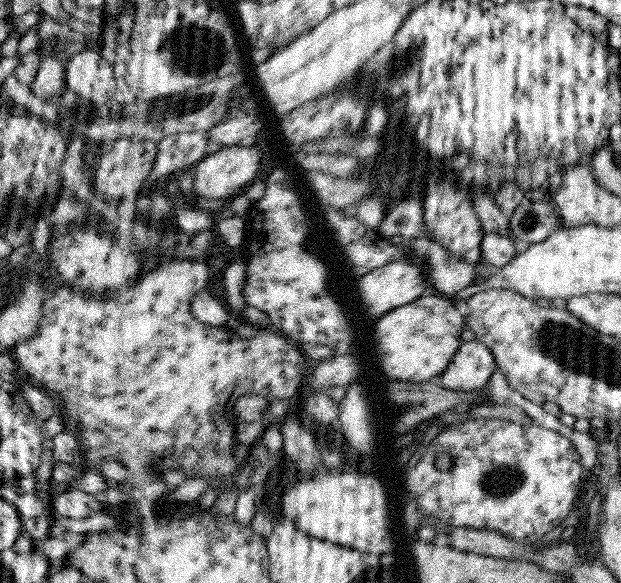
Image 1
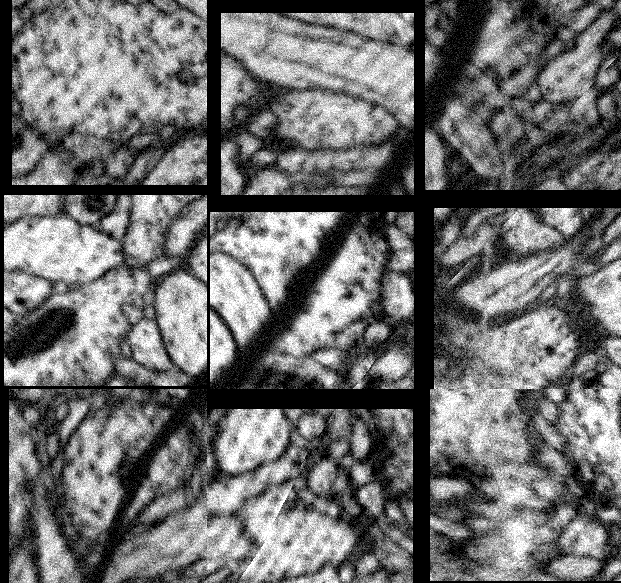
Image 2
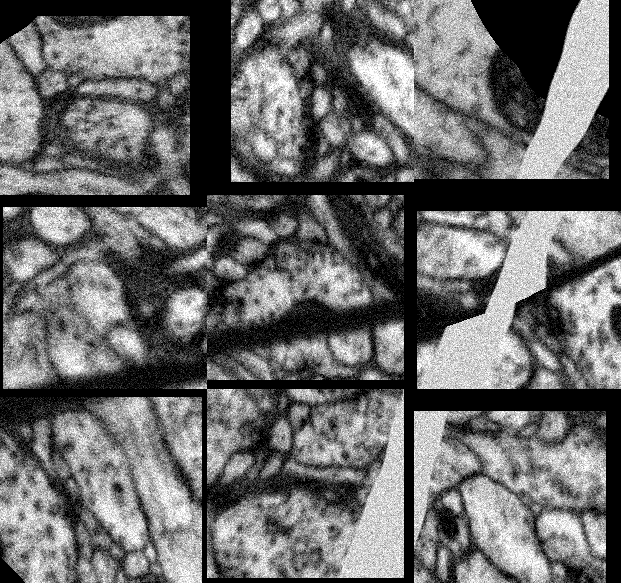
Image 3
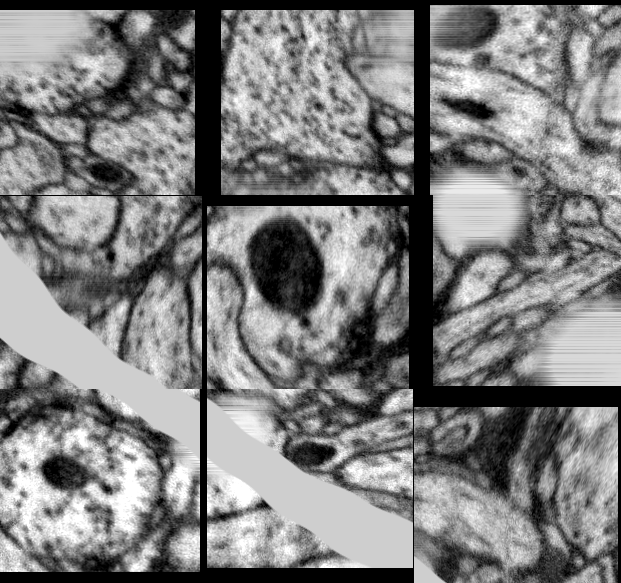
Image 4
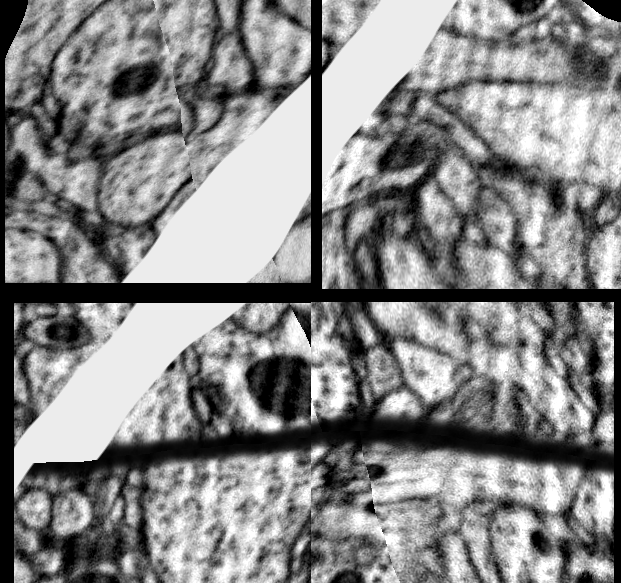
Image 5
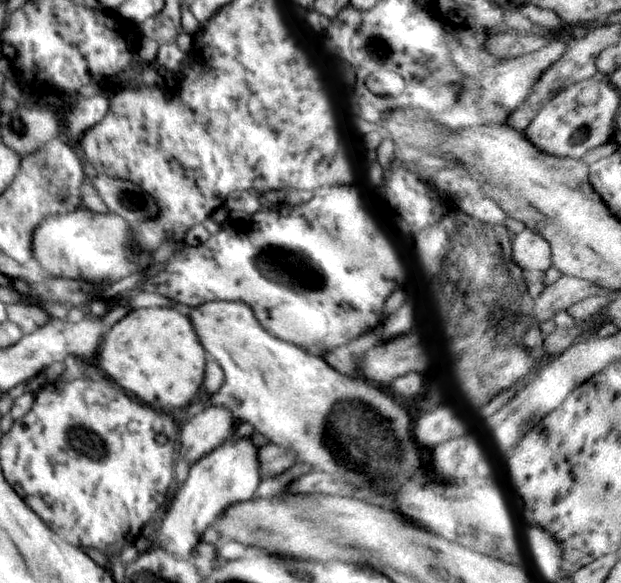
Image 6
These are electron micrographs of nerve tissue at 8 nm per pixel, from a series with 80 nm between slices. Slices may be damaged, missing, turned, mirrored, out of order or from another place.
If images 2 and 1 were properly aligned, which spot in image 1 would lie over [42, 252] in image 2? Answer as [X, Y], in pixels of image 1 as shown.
[580, 267]

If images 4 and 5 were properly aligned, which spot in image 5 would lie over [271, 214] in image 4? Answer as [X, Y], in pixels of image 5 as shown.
[255, 409]

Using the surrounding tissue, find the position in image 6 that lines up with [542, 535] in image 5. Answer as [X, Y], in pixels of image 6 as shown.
[574, 141]

